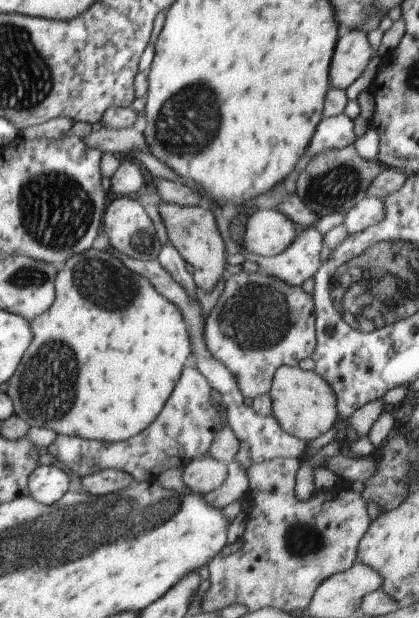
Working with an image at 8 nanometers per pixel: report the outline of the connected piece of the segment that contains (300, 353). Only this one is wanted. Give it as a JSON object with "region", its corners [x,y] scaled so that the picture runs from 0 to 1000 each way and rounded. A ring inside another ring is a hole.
{"region":[[[573,439],[542,445],[537,466],[492,515],[484,547],[494,566],[542,592],[556,605],[570,634],[585,644],[609,644],[644,634],[656,600],[668,592],[714,594],[714,586],[737,579],[754,560],[754,502],[745,477],[718,463],[692,461],[637,442]]]}

